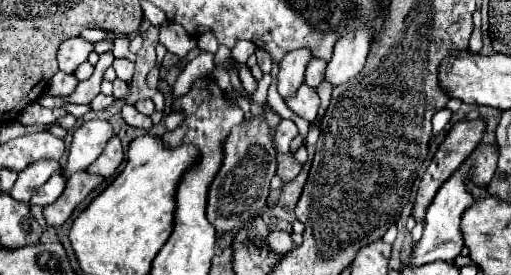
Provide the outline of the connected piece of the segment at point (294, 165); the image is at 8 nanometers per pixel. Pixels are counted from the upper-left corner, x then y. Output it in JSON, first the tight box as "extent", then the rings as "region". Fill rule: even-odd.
{"extent":[277,154,301,180],"region":[[[287,154],[287,156],[277,156],[277,160],[279,160],[279,166],[277,166],[277,174],[283,178],[283,180],[291,180],[291,178],[295,178],[299,172],[301,172],[301,164],[291,156],[291,154]]]}

